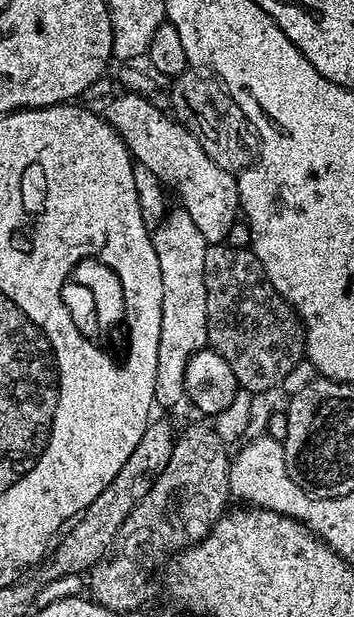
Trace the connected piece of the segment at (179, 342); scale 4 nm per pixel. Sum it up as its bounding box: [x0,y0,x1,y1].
[151,209,210,407]

